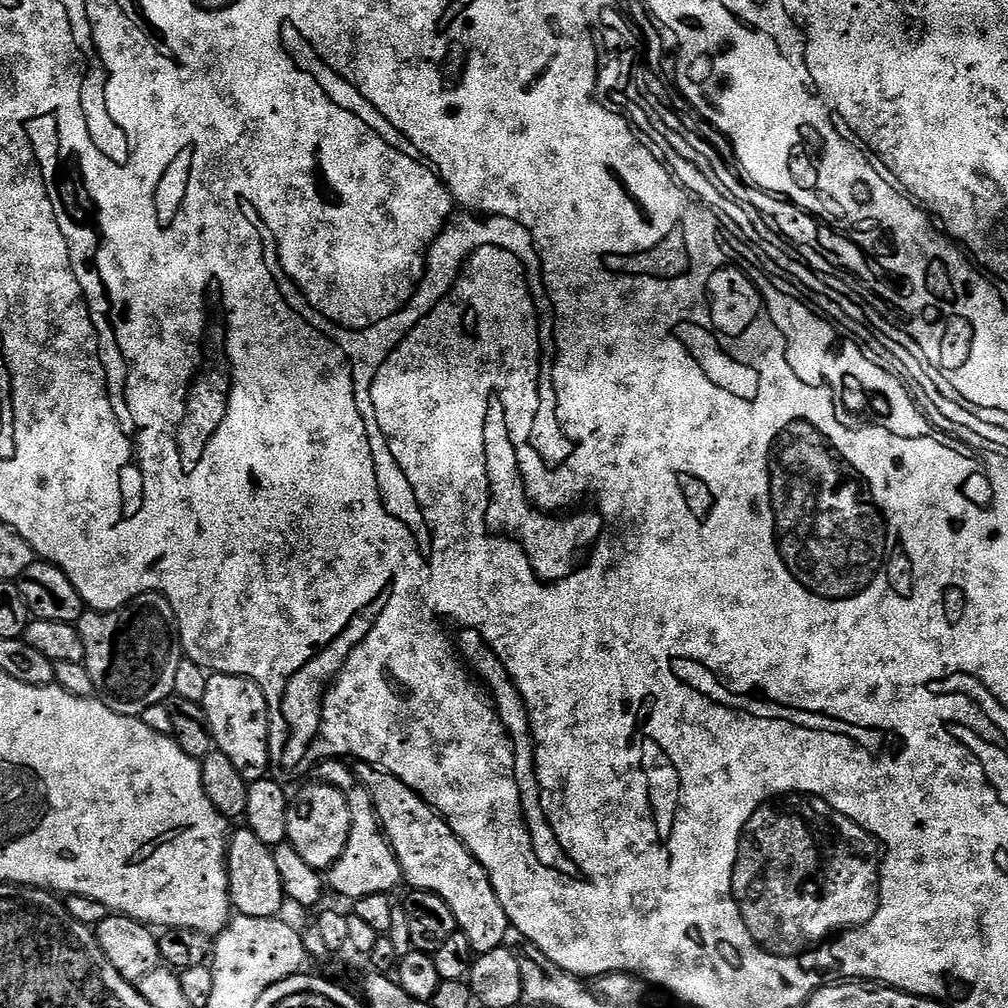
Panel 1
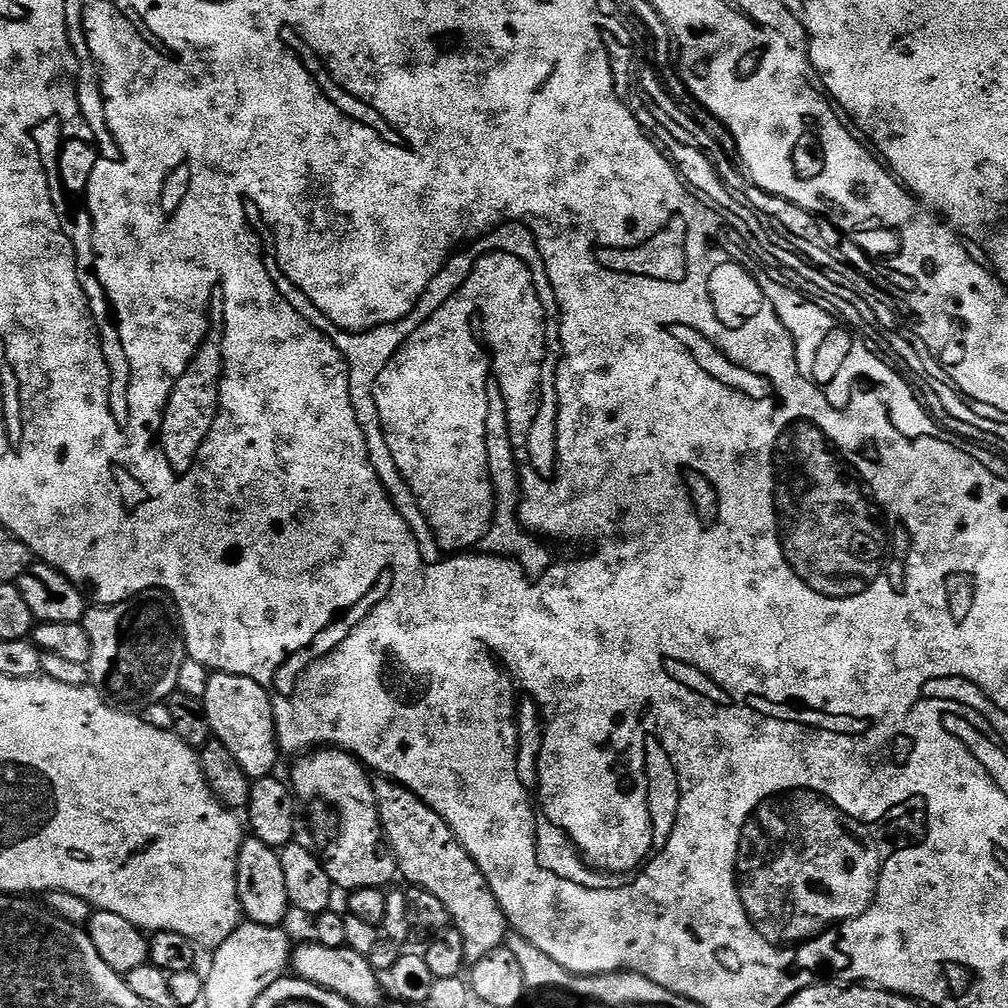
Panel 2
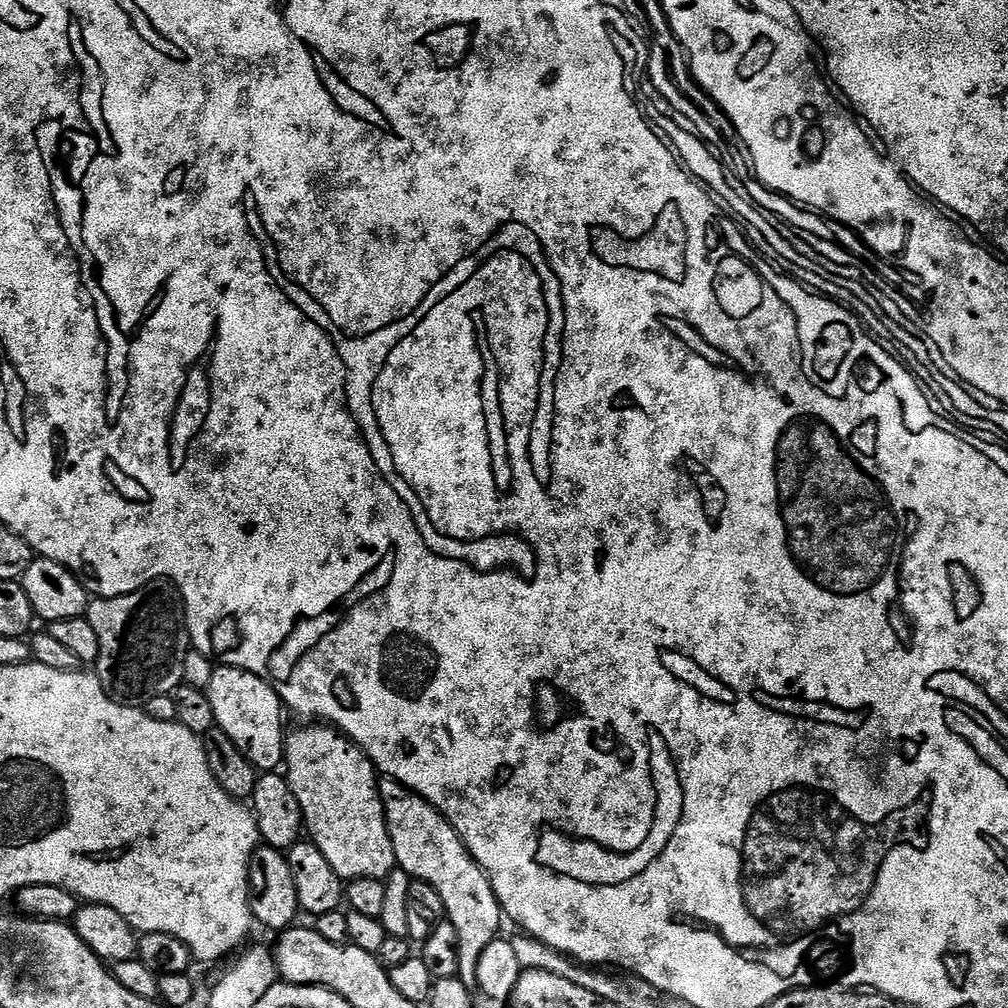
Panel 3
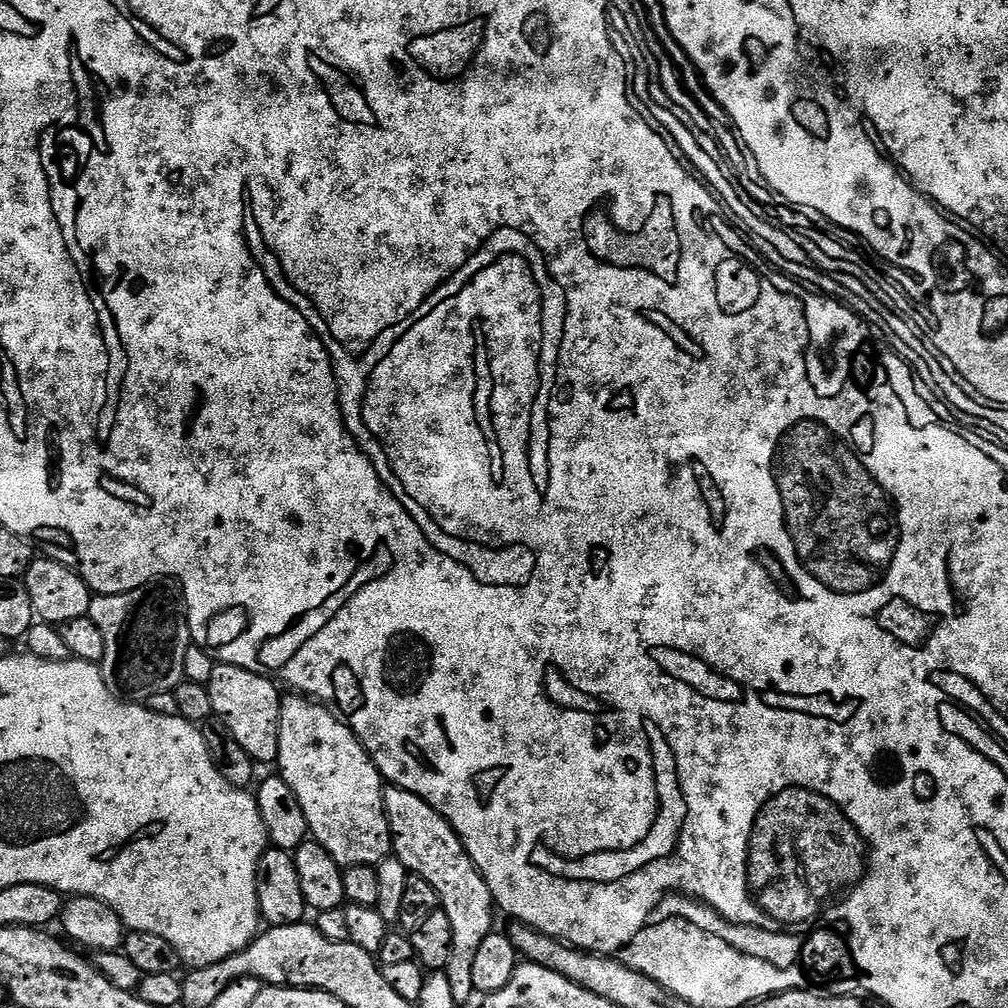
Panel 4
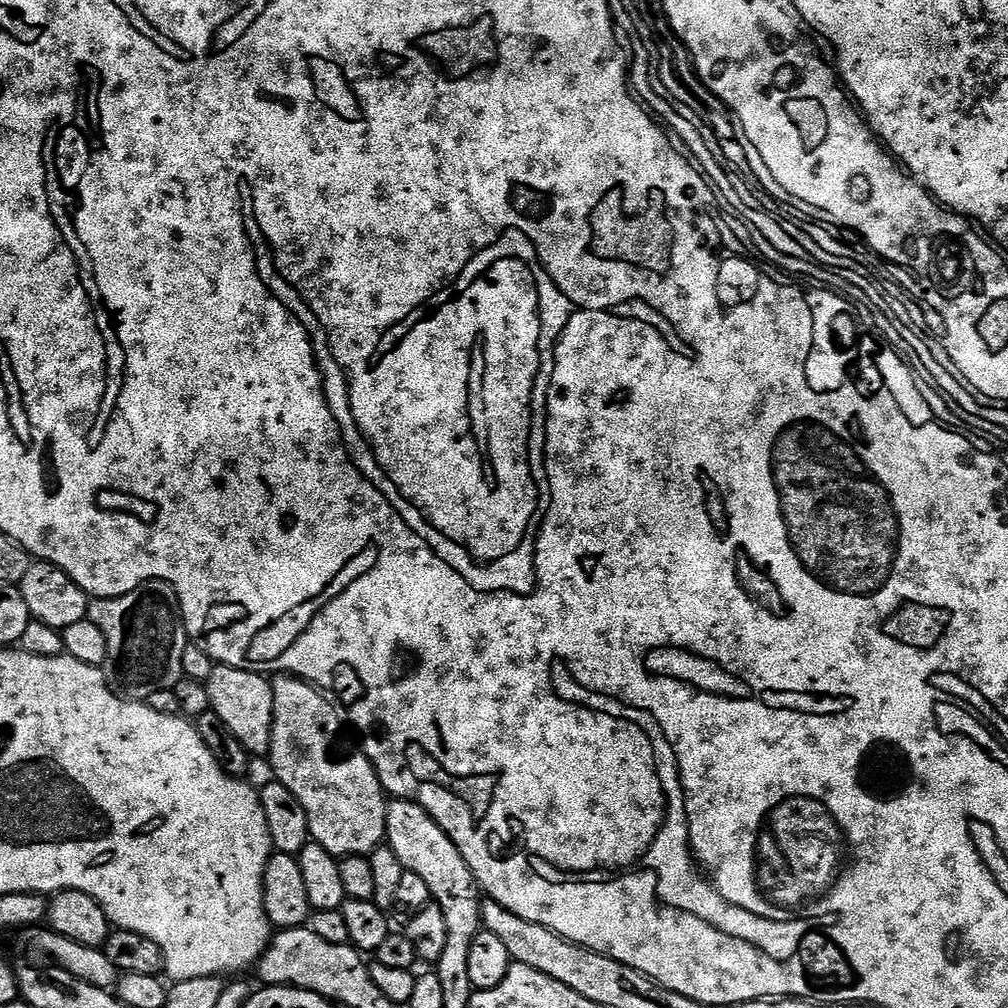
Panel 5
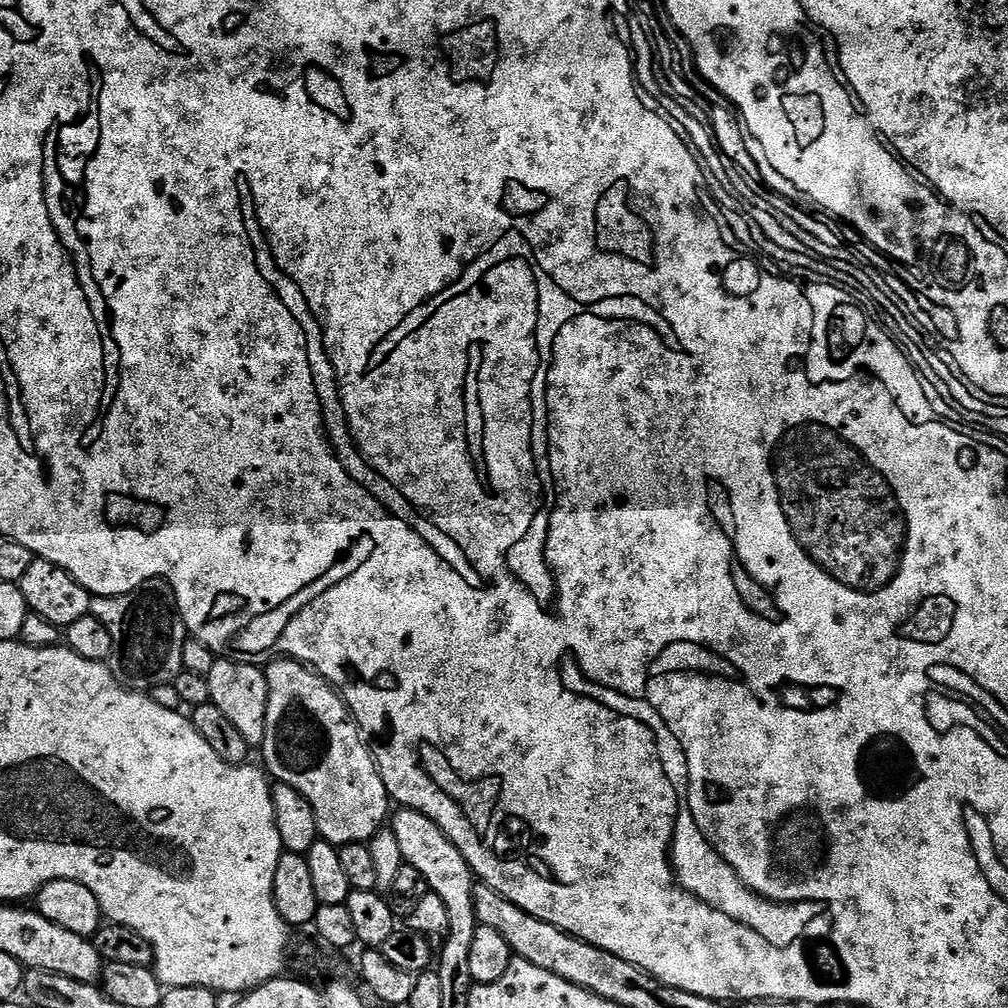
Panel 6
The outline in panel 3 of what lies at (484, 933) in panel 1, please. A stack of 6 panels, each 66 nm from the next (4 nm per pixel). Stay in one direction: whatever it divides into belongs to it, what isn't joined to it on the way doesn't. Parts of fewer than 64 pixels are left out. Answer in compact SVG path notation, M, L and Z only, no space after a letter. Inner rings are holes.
M381 779L378 787L380 798L384 802L384 817L388 823L388 833L394 842L399 871L412 880L421 880L438 890L445 917L452 923L454 930L458 930L458 975L465 984L475 985L476 966L482 950L486 950L486 946L490 946L490 942L501 935L502 913L492 884L484 871L477 866L476 859L466 850L458 833L435 808L430 807L415 792L403 788L397 780Z

